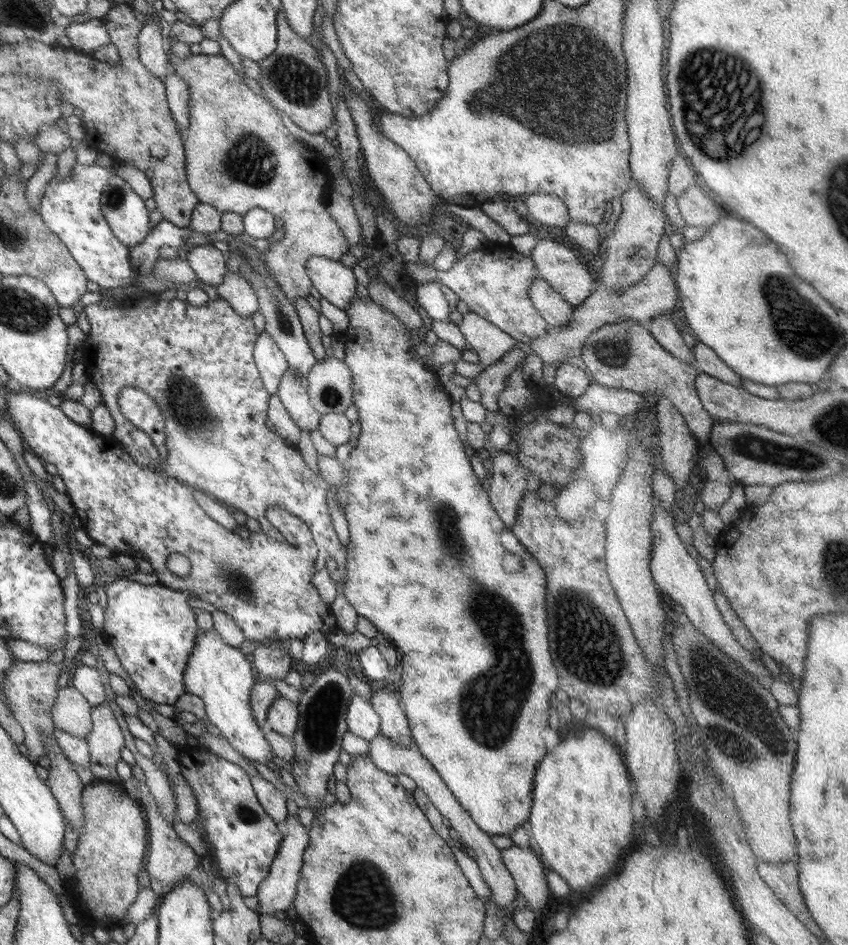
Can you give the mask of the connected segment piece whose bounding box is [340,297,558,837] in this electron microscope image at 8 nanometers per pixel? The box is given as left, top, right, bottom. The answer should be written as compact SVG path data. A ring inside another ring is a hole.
M353 298L344 308L344 312L349 325L346 327L347 330L345 329L347 340L343 340L343 347L341 347L341 353L344 354L342 362L351 373L352 404L357 410L356 422L360 424L357 445L352 447L348 459L343 463L346 474L344 485L340 489L340 494L345 501L344 517L349 533L349 544L344 547L347 569L346 582L343 584L344 593L348 603L356 610L356 614L369 620L381 634L387 634L392 642L391 646L401 652L402 673L399 691L412 743L437 772L441 781L445 783L461 808L471 817L481 832L487 836L507 837L515 830L515 827L528 821L536 768L546 753L541 731L548 726L549 702L547 700L551 693L558 689L557 674L551 664L551 656L547 650L547 634L545 634L547 632L545 575L536 560L513 536L511 530L499 520L489 503L486 491L481 488L482 482L471 471L469 459L463 452L463 445L451 421L449 406L452 400L437 379L437 375L427 370L425 364L421 364L421 358L413 352L413 344L416 342L413 332L399 322L395 315L375 304L370 298Z

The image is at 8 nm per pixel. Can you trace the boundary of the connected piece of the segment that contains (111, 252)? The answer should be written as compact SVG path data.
M76 164L68 178L54 176L47 183L40 200L40 216L43 225L59 238L73 261L81 267L86 281L102 289L125 288L134 282L136 274L129 263L129 249L109 233L109 227L99 211L99 195L104 191L115 169L92 164Z

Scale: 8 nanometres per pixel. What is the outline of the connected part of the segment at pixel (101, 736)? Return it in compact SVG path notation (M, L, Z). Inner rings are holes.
M106 704L93 707L90 718L91 731L84 738L89 753L88 770L97 780L120 784L116 764L125 747L123 734Z

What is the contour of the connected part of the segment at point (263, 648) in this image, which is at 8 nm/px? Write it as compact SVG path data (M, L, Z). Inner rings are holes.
M269 641L257 644L252 652L251 665L267 681L283 679L291 669L291 657L286 652L286 645L281 641Z

